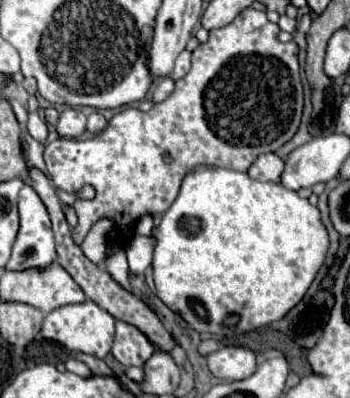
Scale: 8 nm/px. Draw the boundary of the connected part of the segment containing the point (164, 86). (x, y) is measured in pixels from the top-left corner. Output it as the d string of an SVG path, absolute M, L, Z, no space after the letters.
M169 77L164 78L155 87L152 94L152 101L154 103L163 102L174 91L174 88L175 88L174 81Z

